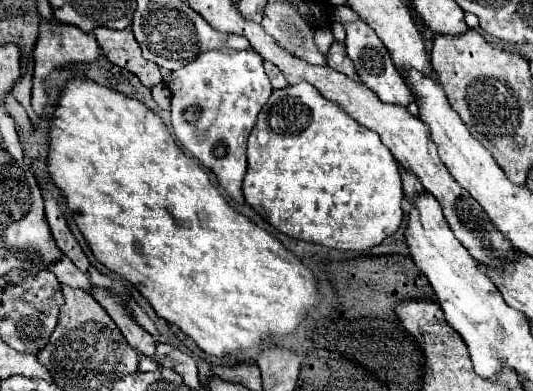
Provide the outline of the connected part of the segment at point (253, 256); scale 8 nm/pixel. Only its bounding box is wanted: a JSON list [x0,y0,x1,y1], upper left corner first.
[48,78,320,360]

